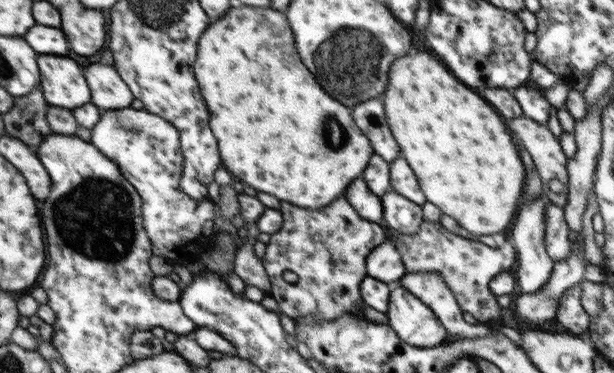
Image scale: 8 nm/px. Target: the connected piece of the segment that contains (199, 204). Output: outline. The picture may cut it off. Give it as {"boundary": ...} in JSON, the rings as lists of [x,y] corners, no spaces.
{"boundary":[[[128,107],[101,115],[91,131],[90,143],[118,164],[134,189],[142,191],[143,226],[152,241],[152,253],[181,265],[209,250],[216,227],[214,202],[196,201],[181,188],[184,157],[179,137],[176,127],[163,117]]]}

